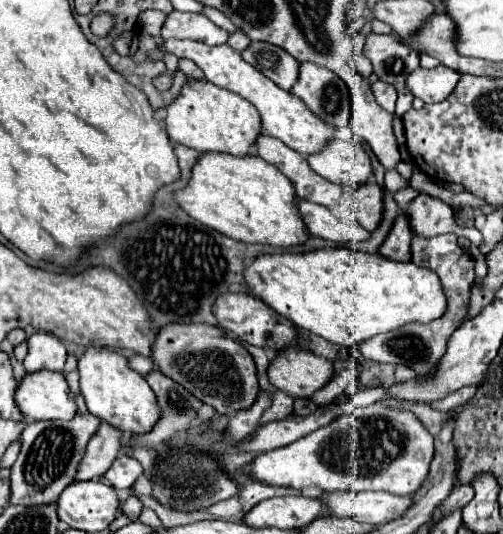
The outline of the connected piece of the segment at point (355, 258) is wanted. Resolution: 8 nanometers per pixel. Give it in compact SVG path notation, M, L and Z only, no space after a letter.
M346 246L318 248L312 252L296 254L260 254L252 260L250 266L244 268L244 280L256 298L262 298L296 328L348 348L408 322L432 322L446 312L446 298L442 294L440 280L432 270L420 268L412 262L396 262L384 258L382 254L360 252Z

